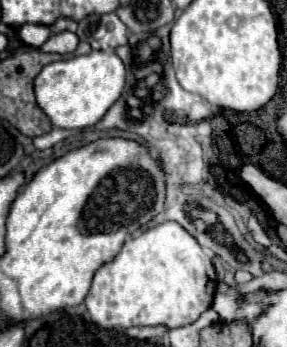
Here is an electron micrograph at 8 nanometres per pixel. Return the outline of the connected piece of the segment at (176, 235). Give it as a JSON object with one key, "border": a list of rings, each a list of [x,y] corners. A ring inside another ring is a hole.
{"border":[[[164,222],[136,238],[128,238],[120,254],[94,274],[86,308],[102,328],[168,326],[168,330],[174,330],[196,322],[212,306],[214,292],[216,272],[212,258],[178,222]]]}

